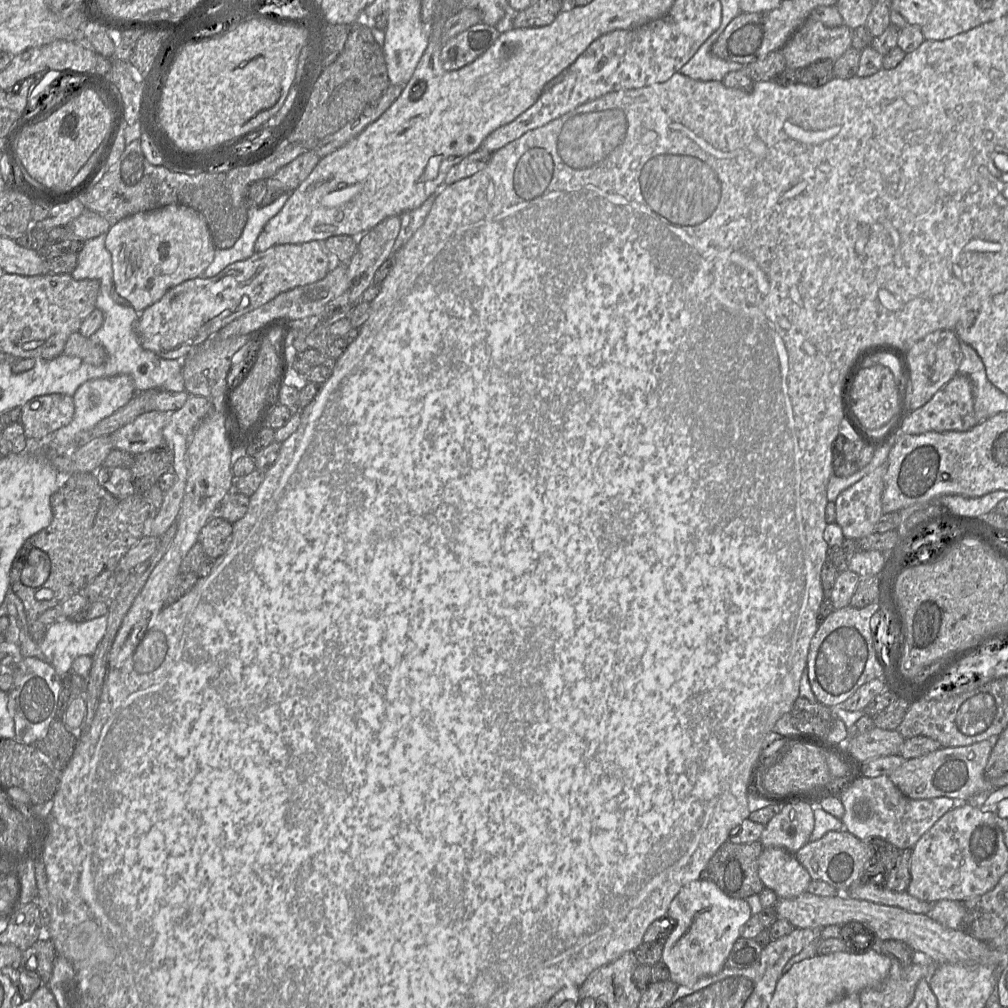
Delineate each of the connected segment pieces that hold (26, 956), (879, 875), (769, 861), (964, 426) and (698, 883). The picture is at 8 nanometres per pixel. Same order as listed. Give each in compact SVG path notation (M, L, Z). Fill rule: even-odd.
M43 936L22 953L22 968L37 973L44 983L48 983L57 956L53 942Z
M880 838L865 842L873 849L874 857L862 874L862 883L884 886L894 892L907 891L912 849L900 850Z
M764 848L758 859L758 875L778 898L789 899L805 892L812 881L795 855L781 848Z
M957 374L938 390L924 406L910 411L904 420L900 433L918 435L926 432L968 431L976 426L972 384L967 376Z
M701 878L684 885L671 902L666 915L674 921L673 930L662 942L662 961L669 969L670 979L678 986L693 986L700 978L723 970L734 943L741 937L742 927L752 916L746 900L727 896L709 880Z

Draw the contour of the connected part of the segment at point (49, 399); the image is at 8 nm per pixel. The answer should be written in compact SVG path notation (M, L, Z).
M65 394L35 397L21 406L21 420L29 441L40 441L68 425L74 416L73 398Z

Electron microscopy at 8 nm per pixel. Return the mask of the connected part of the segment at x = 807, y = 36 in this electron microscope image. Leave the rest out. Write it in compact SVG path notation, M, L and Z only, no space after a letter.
M809 17L780 50L786 68L805 68L821 60L835 61L851 47L851 40L848 26L828 27Z

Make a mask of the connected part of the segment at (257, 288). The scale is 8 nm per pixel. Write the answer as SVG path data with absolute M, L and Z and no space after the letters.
M324 241L282 244L255 252L246 260L228 265L216 276L197 277L171 288L160 300L139 313L135 331L144 349L165 359L184 359L210 336L238 317L262 306L282 292L321 280L332 269L332 264L333 259L326 251Z

